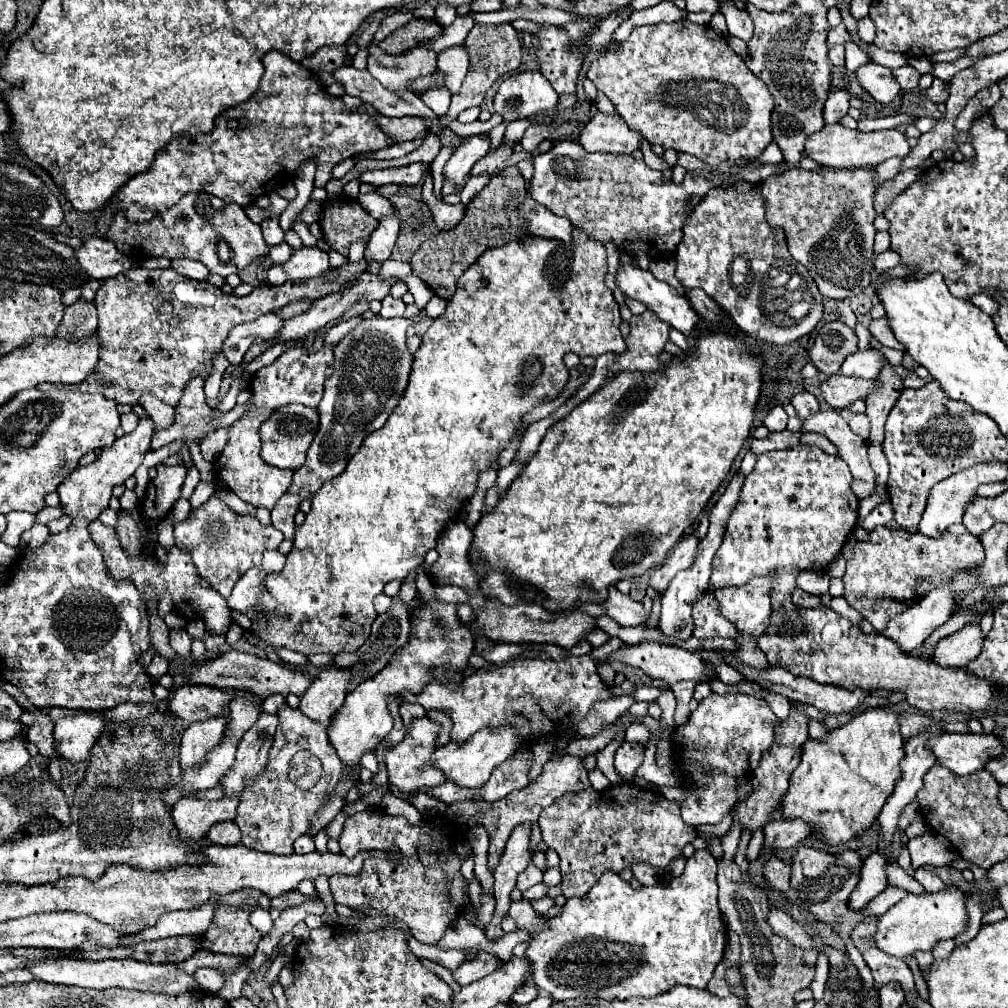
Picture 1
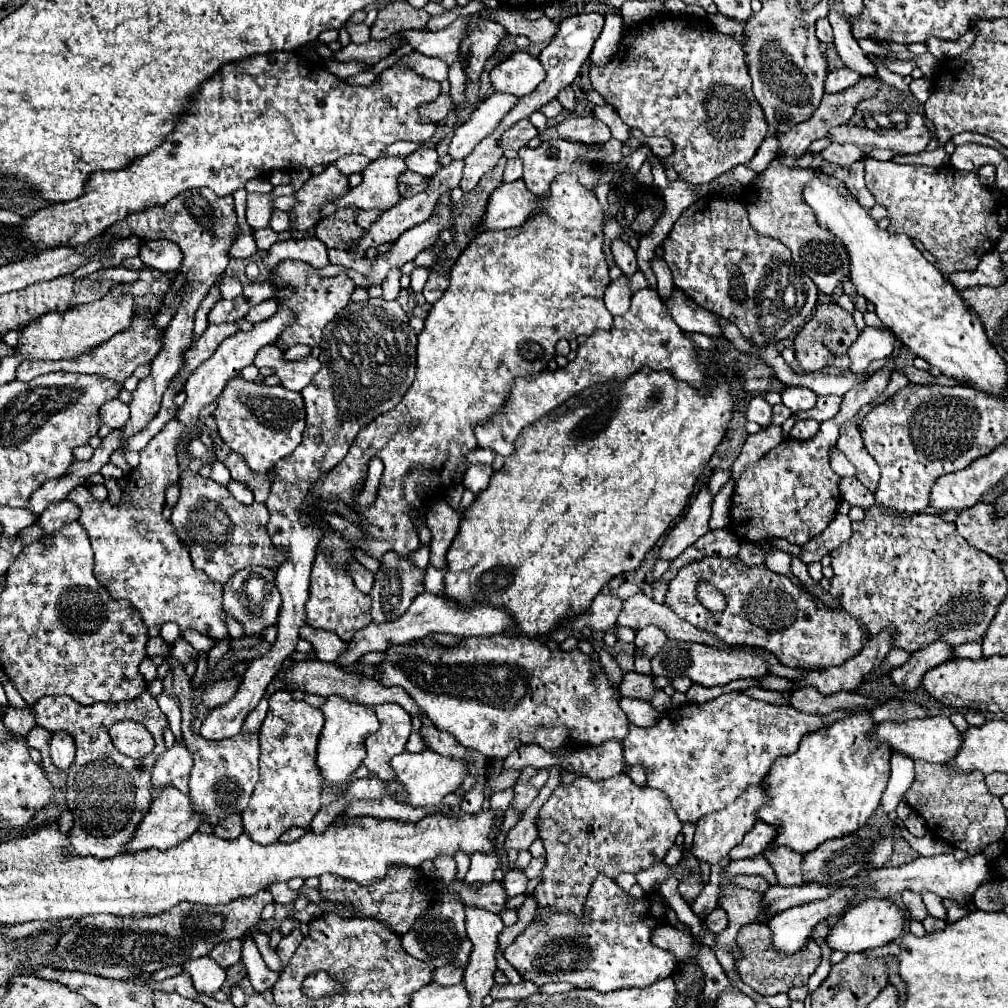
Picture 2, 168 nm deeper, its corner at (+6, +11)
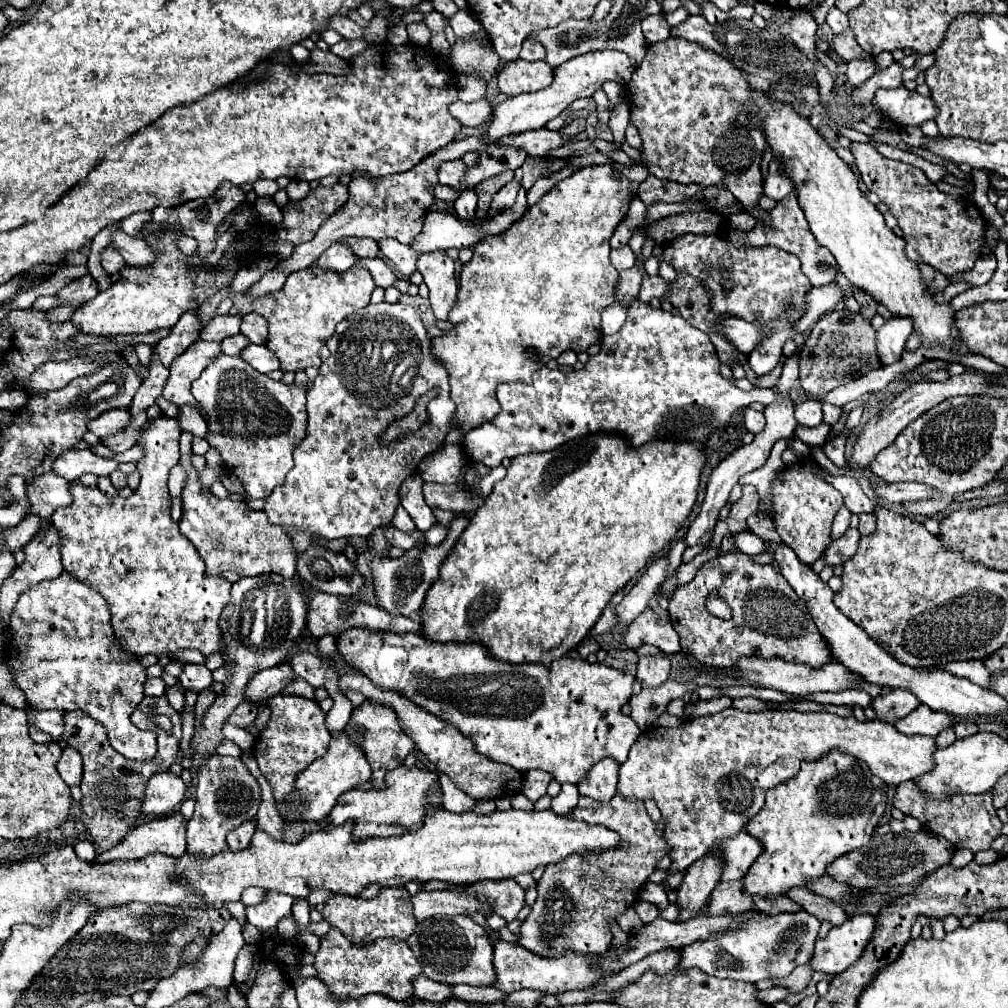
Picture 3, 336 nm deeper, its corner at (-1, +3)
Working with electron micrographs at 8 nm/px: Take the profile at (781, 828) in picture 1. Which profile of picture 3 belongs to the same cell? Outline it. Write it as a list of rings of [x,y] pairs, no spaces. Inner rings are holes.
[[[741,831],[737,837],[725,839],[721,843],[721,857],[725,859],[723,867],[723,881],[739,881],[747,875],[749,867],[755,863],[755,859],[761,855],[761,841],[751,837],[747,831]]]

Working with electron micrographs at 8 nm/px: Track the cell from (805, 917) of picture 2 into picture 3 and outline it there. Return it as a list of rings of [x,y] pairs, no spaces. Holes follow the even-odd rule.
[[[807,911],[779,913],[771,917],[749,915],[749,921],[743,929],[717,933],[717,937],[709,937],[709,941],[697,941],[693,945],[683,947],[681,967],[683,969],[699,967],[707,975],[723,977],[723,979],[725,977],[739,979],[747,983],[787,977],[797,965],[803,965],[811,959],[819,927],[821,921]]]

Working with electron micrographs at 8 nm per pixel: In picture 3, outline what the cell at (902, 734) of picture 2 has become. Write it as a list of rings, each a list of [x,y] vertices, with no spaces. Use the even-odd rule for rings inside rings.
[[[729,707],[721,713],[715,713],[715,715],[703,715],[703,717],[695,717],[695,719],[683,719],[679,727],[675,729],[667,729],[667,727],[655,727],[655,729],[649,729],[649,731],[643,731],[637,741],[633,743],[631,751],[629,751],[629,757],[627,761],[621,765],[619,769],[619,791],[621,795],[629,797],[629,799],[655,799],[657,807],[661,809],[661,815],[667,823],[667,831],[665,831],[665,837],[667,837],[667,843],[671,845],[671,853],[669,857],[673,859],[673,865],[667,869],[667,875],[671,875],[673,871],[683,871],[687,869],[693,861],[697,861],[699,857],[703,857],[707,853],[707,849],[715,843],[715,841],[723,841],[723,839],[729,839],[733,835],[737,835],[741,829],[745,829],[745,825],[759,813],[759,809],[763,807],[765,803],[765,791],[767,789],[773,789],[775,785],[787,781],[789,777],[797,775],[799,771],[799,763],[805,761],[805,759],[819,759],[821,755],[829,753],[831,749],[839,749],[839,751],[845,751],[845,753],[851,753],[853,757],[865,761],[869,765],[869,769],[873,771],[873,775],[881,777],[887,785],[899,785],[903,781],[909,781],[909,779],[915,779],[923,773],[929,773],[933,767],[935,767],[935,751],[937,751],[937,743],[935,743],[935,737],[925,737],[925,735],[905,735],[901,731],[897,731],[891,723],[887,721],[879,721],[879,719],[873,719],[873,721],[863,721],[859,723],[855,717],[839,717],[839,715],[831,715],[831,713],[799,713],[799,711],[761,711],[761,713],[745,713],[741,709],[735,709],[735,707]]]

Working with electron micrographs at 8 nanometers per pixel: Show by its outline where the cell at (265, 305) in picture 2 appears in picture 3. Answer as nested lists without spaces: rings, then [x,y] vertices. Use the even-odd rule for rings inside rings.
[[[247,313],[243,315],[243,323],[241,323],[241,333],[247,335],[251,339],[251,343],[257,345],[265,345],[267,341],[267,319],[261,317],[259,313]]]

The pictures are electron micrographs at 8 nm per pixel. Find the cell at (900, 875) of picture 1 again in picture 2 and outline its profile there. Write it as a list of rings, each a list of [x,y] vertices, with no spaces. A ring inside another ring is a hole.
[[[922,893],[922,899],[924,899],[924,905],[928,909],[930,915],[934,915],[936,919],[946,919],[946,909],[942,905],[942,899],[934,893]]]

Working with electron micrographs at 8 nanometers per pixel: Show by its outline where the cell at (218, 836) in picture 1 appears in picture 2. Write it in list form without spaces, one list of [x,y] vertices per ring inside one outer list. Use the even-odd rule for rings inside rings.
[[[230,815],[230,817],[226,817],[224,823],[220,823],[214,829],[214,835],[220,837],[220,839],[236,839],[242,831],[244,831],[242,829],[242,817],[240,815]]]

